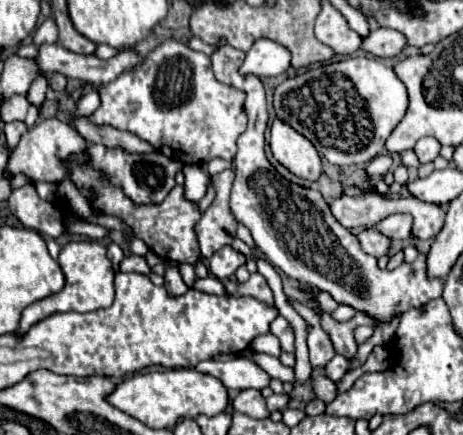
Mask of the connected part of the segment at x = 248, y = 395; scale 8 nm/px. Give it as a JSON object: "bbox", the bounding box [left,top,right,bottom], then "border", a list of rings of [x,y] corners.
{"bbox":[235,390,269,418],"border":[[[241,390],[235,402],[237,410],[243,414],[251,414],[253,418],[269,418],[269,410],[265,406],[265,398],[259,390]]]}

